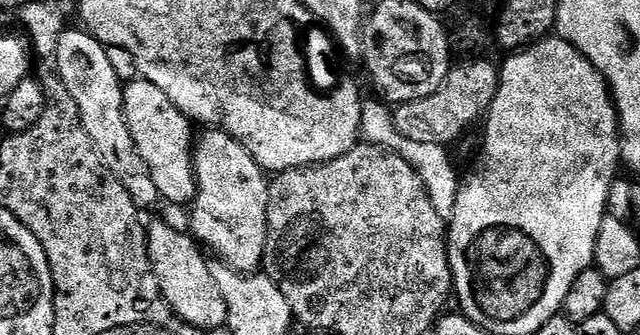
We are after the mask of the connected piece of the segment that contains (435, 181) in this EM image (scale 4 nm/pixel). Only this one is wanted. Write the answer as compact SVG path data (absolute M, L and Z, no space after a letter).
M380 99L364 101L361 110L360 139L377 148L387 148L390 152L397 152L419 174L427 190L427 198L431 198L431 206L435 206L435 214L443 221L449 221L455 214L455 198L459 187L459 172L449 157L450 149L444 144L433 142L411 142L411 138L403 138L393 122L393 112L388 103Z

